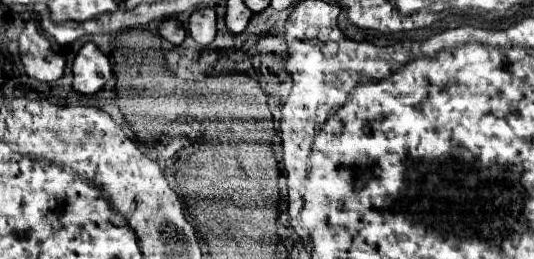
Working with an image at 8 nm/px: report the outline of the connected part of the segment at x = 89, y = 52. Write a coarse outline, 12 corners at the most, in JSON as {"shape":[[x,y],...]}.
{"shape":[[85,43],[73,61],[73,89],[93,95],[111,79],[109,59]]}

